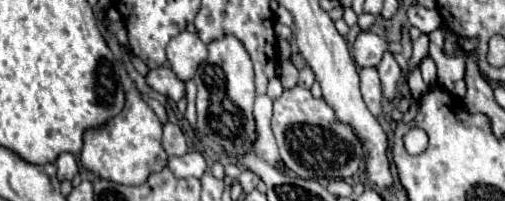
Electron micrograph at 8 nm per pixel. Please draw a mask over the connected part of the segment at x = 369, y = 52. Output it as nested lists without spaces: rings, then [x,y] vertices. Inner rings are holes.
[[[362,31],[354,41],[352,55],[354,55],[358,67],[376,67],[382,59],[382,53],[386,50],[392,53],[400,53],[402,46],[400,43],[386,43],[378,35]]]

